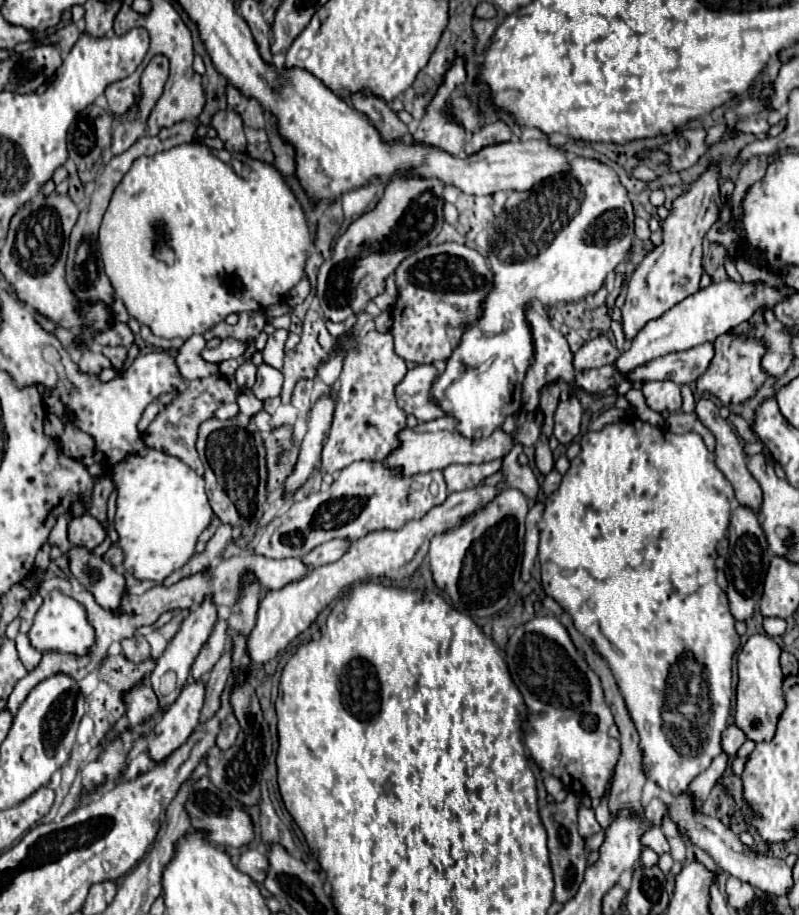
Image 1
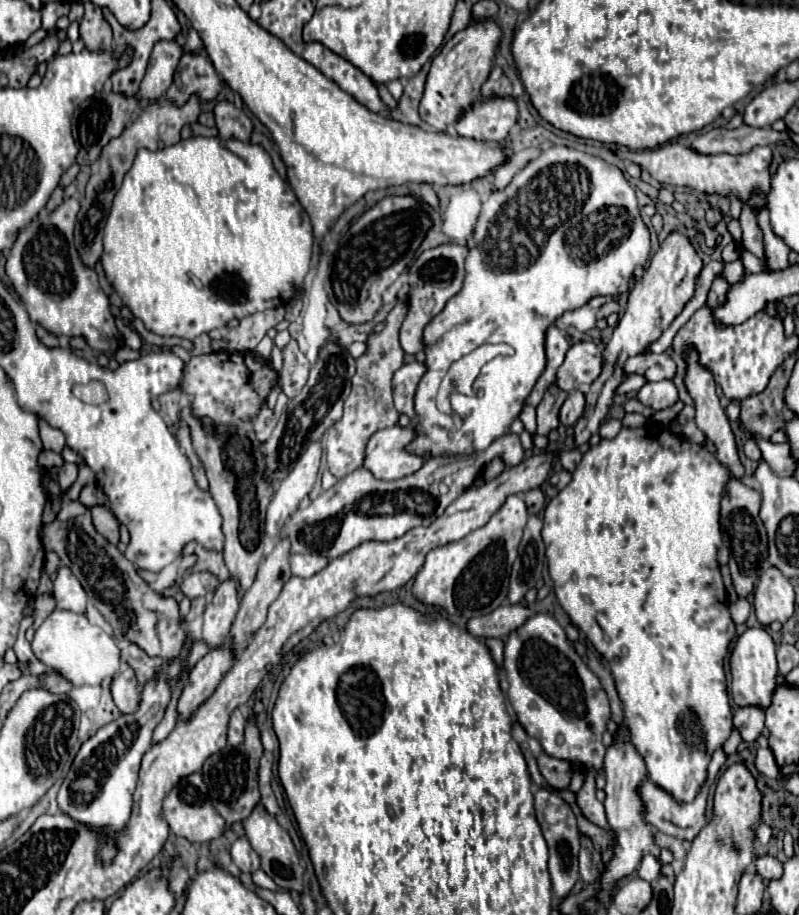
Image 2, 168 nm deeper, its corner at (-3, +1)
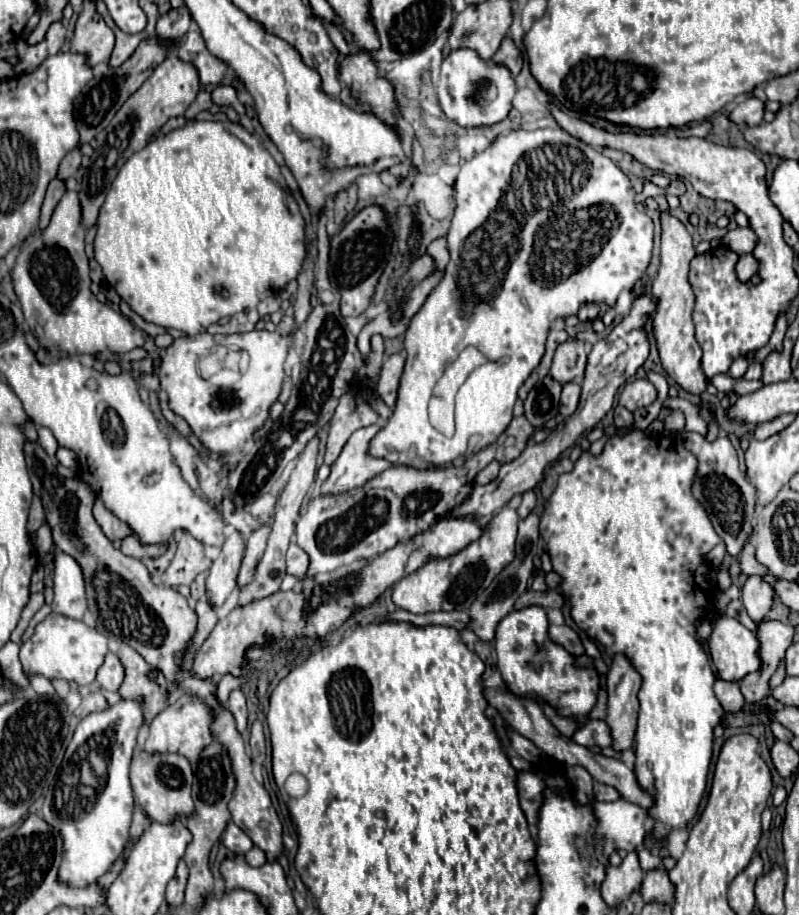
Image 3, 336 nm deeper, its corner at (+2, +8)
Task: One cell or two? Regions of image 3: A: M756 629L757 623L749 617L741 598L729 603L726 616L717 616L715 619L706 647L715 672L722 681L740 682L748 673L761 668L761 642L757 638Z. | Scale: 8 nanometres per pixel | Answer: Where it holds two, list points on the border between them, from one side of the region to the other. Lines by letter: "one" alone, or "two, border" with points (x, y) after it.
A: two, border (726, 616), (733, 616), (749, 629), (755, 630)

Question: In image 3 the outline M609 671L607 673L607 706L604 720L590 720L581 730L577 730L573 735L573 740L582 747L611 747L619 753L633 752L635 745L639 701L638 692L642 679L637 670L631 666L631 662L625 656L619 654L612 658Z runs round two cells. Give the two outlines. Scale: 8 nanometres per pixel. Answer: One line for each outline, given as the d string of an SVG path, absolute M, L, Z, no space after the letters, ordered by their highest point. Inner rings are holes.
M619 654L612 658L609 671L607 673L607 706L606 716L604 717L605 724L610 730L612 744L610 747L619 753L633 752L635 745L639 701L638 692L641 687L642 679L637 673L637 670L631 666L631 662L625 656Z
M590 720L581 730L577 730L573 735L573 740L582 747L606 748L612 744L610 730L605 720Z

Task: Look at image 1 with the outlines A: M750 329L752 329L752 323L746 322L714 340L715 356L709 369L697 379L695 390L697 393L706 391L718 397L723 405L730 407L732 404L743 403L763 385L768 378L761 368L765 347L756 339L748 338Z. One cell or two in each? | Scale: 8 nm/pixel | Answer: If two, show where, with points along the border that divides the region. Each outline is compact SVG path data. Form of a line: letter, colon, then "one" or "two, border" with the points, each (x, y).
A: one

